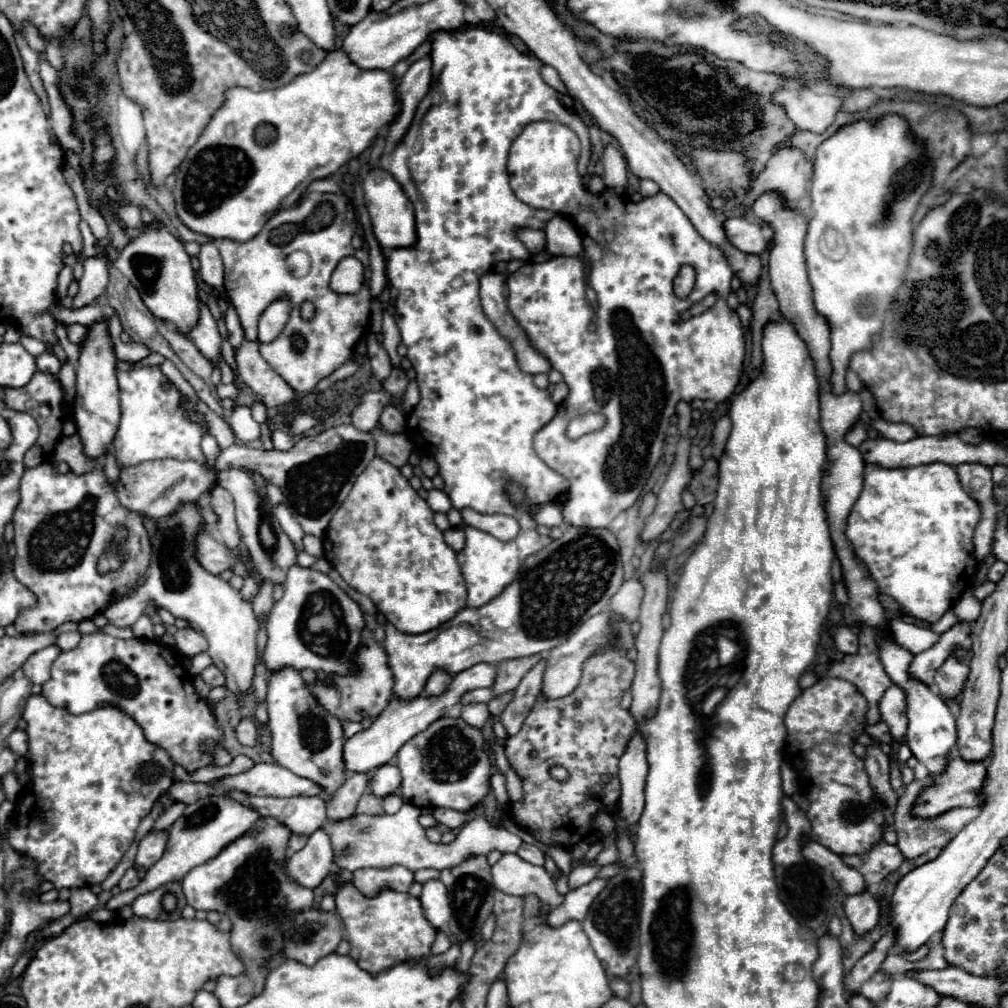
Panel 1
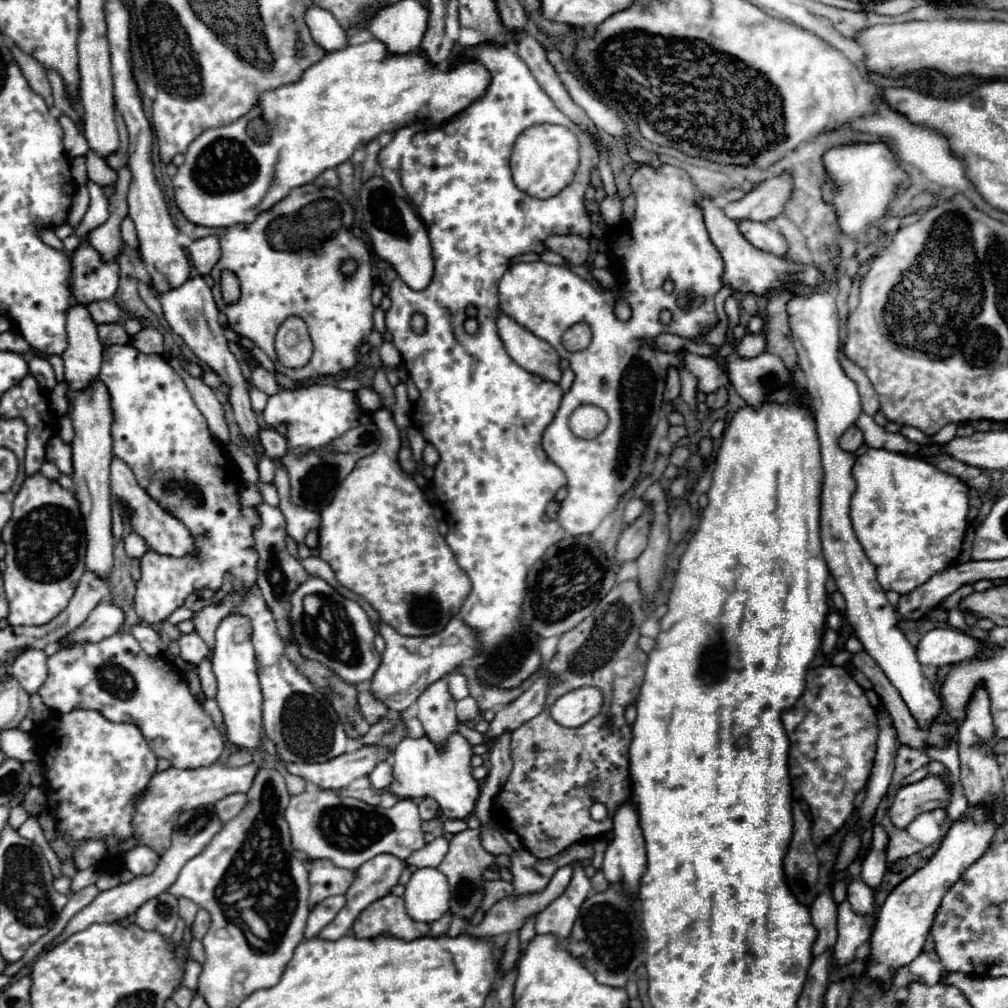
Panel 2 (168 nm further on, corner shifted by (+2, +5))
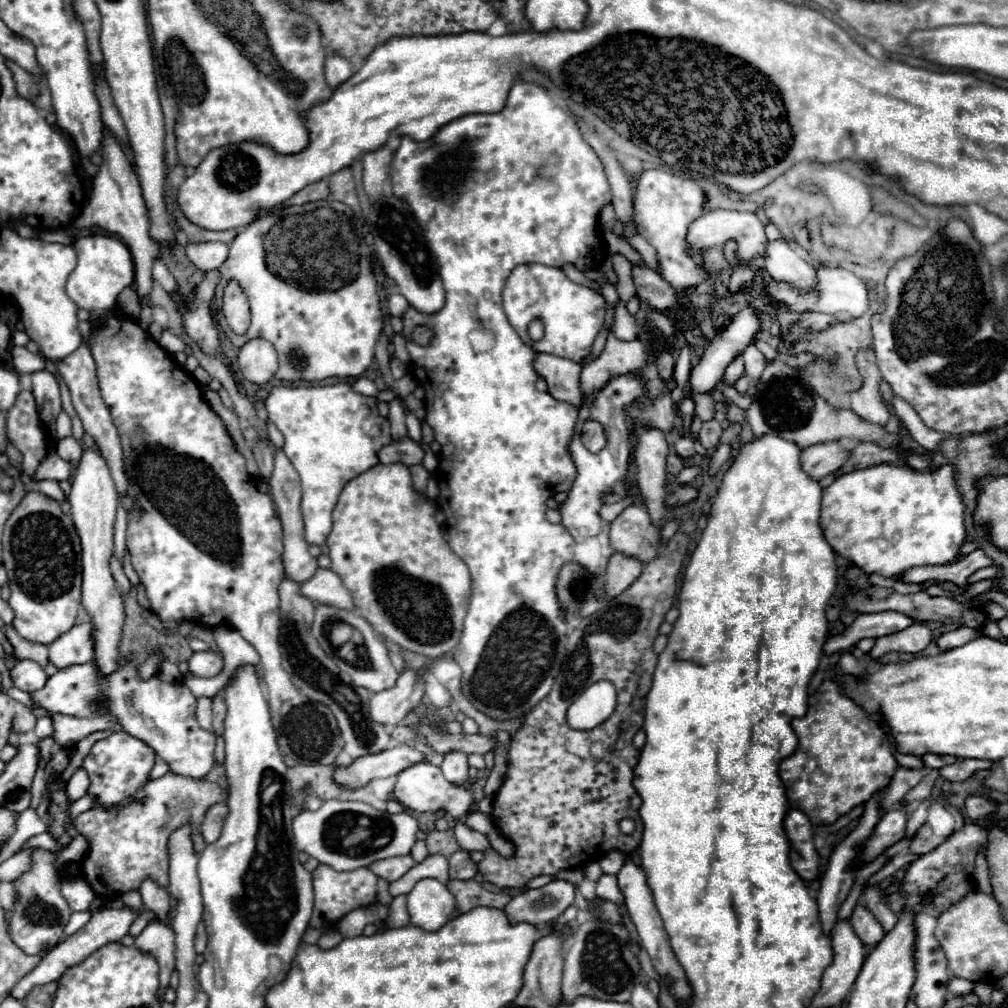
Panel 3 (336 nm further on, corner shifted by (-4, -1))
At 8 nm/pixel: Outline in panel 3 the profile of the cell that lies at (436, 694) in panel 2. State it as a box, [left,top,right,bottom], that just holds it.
[442,753,468,785]

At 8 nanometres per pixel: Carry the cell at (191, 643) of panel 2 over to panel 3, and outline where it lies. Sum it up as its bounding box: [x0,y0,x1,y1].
[188,651,224,677]

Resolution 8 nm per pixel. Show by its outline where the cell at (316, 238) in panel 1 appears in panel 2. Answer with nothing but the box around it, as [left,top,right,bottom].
[210,183,374,381]

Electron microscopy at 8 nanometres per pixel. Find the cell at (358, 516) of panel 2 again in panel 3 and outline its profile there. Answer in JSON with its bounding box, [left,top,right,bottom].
[328,463,470,659]

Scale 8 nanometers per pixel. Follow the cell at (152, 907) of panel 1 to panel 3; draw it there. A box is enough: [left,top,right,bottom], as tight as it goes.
[134,921,174,997]

